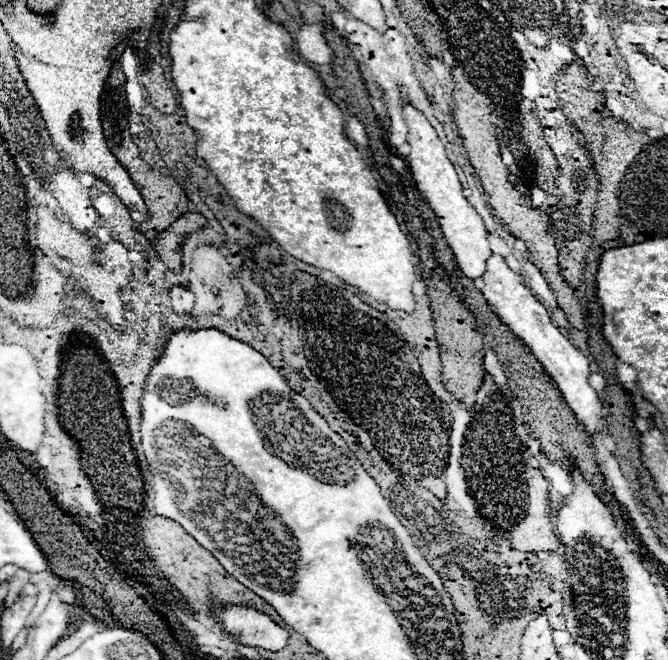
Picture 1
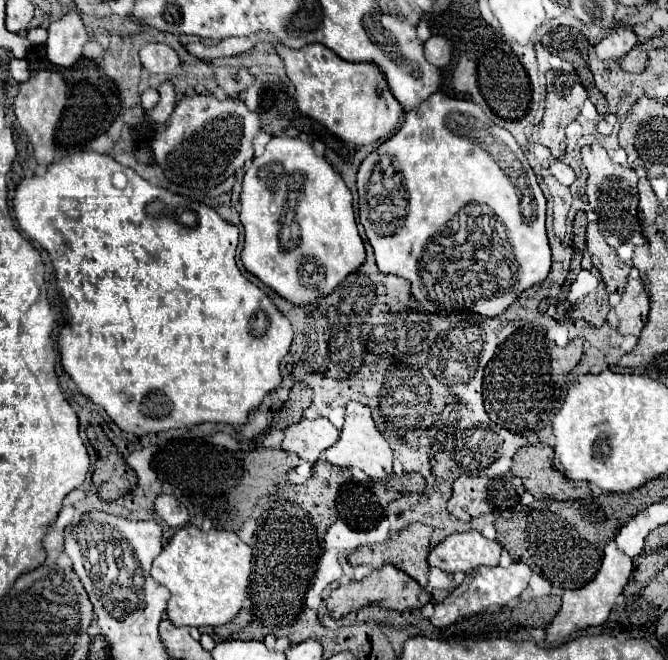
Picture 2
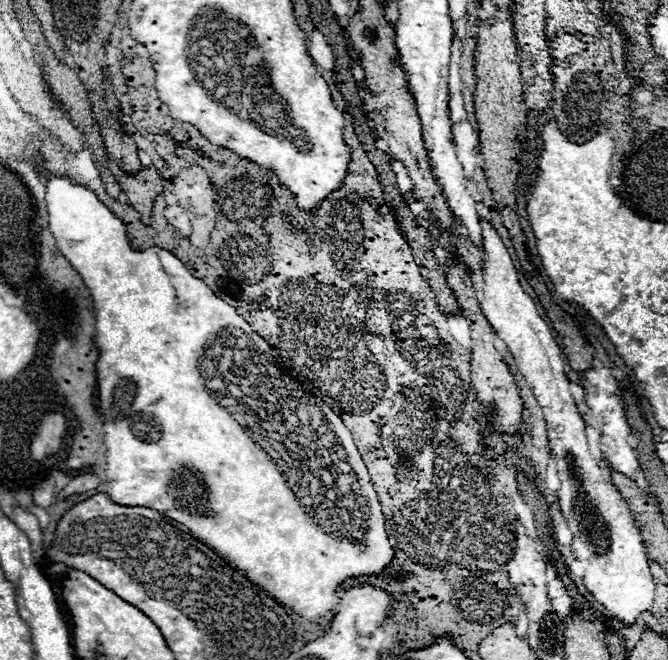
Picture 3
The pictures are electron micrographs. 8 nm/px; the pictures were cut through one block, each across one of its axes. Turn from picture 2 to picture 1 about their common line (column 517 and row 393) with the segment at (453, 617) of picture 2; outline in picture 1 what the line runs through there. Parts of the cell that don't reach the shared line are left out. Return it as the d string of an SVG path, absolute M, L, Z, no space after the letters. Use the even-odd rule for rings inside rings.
M494 254L486 262L486 272L482 274L482 286L480 292L484 298L494 304L494 312L498 318L518 336L522 342L532 350L532 354L538 358L538 362L544 366L544 370L554 378L558 390L562 392L564 400L568 402L570 410L576 414L580 424L586 428L588 436L594 436L600 432L602 424L602 404L598 398L598 392L588 384L590 368L586 356L574 348L566 336L560 334L560 330L550 320L546 308L532 296L532 292L520 282L518 274L506 264L506 260L500 254Z

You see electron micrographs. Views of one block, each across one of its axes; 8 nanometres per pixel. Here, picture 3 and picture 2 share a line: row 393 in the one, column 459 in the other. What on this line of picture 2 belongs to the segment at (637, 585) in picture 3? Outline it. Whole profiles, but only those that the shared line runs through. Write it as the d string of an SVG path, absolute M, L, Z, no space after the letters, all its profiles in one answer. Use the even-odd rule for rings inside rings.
M468 530L462 534L450 534L430 552L428 562L442 568L444 572L470 572L478 566L498 566L502 546L496 540L484 538L478 530Z

